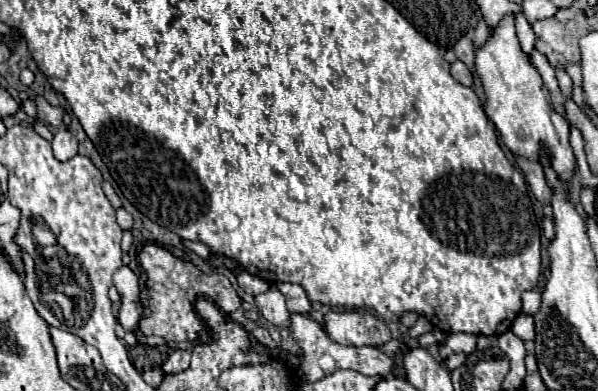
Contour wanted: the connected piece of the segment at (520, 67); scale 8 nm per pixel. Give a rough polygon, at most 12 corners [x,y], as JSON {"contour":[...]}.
{"contour":[[511,16],[475,52],[483,110],[513,154],[569,180],[569,122],[521,52]]}

